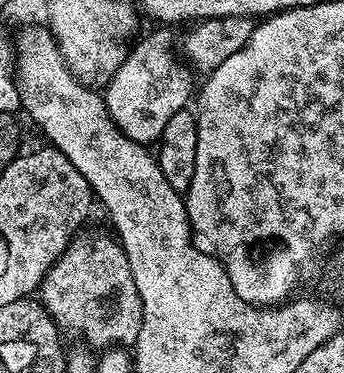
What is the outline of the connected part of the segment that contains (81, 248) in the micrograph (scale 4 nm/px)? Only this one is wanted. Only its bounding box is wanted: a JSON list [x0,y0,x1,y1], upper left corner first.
[37,231,143,349]

